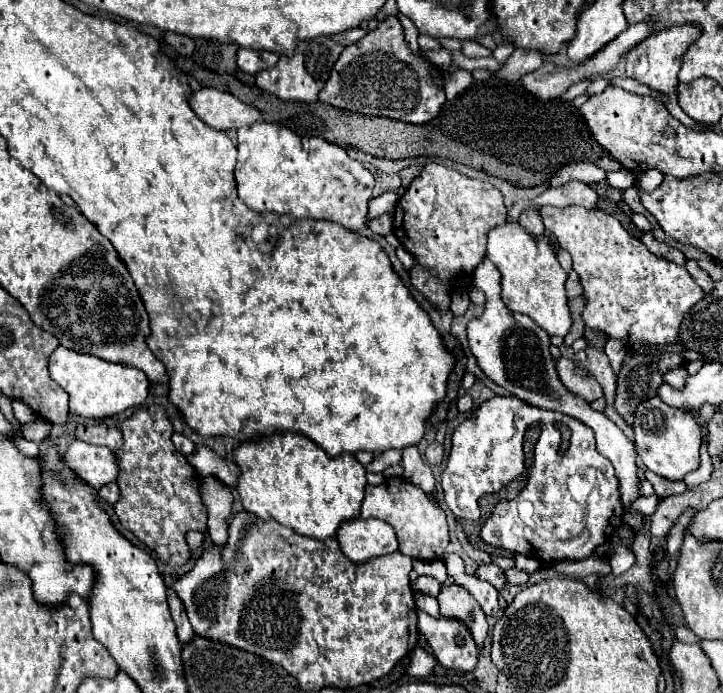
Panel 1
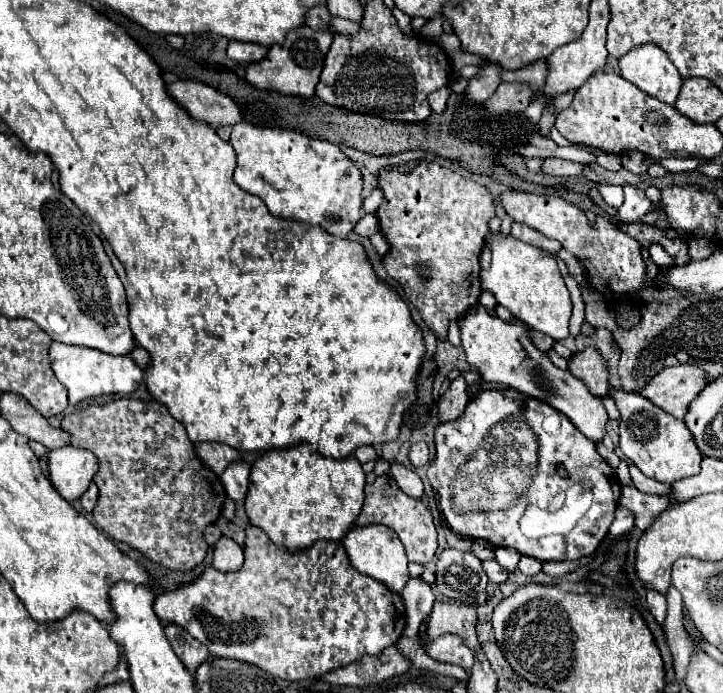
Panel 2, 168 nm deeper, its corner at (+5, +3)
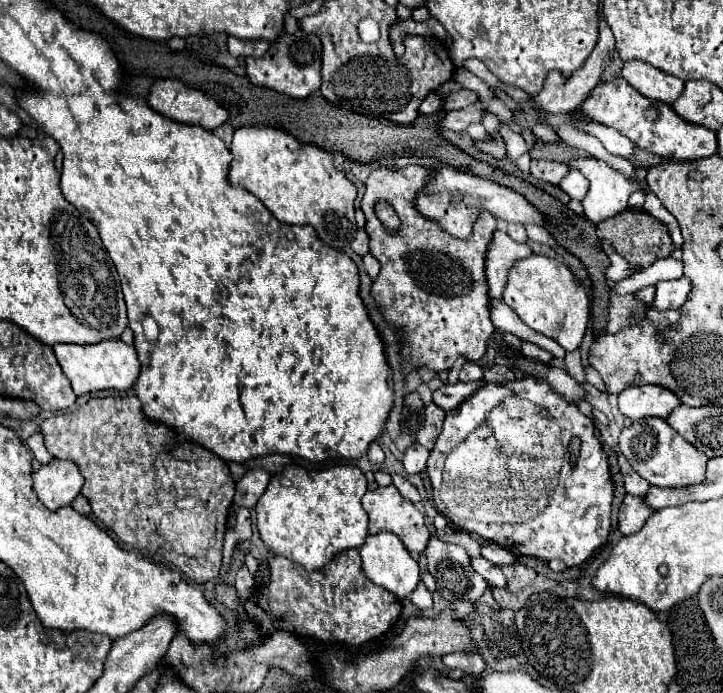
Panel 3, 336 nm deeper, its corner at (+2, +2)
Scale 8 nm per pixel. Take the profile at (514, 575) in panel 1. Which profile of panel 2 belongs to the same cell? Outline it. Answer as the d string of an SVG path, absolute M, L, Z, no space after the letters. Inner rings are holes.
M485 560L481 566L483 566L483 570L485 570L485 574L489 576L491 582L503 584L507 580L507 570L503 570L495 560Z

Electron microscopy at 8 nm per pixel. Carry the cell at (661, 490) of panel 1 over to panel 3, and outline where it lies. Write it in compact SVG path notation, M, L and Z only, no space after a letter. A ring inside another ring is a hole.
M618 455L618 463L620 463L620 469L622 469L622 475L624 475L624 483L626 483L626 493L630 495L646 495L646 491L650 489L650 483L646 483L646 479L642 479L630 465L628 461L624 459L624 455Z

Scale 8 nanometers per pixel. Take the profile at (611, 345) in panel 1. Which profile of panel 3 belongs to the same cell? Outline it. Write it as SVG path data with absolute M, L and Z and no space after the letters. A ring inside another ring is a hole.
M640 419L620 433L620 449L634 471L656 487L686 487L704 481L706 455L678 435L664 419Z

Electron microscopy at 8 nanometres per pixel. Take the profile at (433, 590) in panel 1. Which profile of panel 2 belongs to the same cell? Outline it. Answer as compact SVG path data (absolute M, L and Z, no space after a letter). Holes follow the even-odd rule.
M411 578L401 596L403 596L403 604L405 604L405 614L407 614L407 624L405 624L403 636L415 638L415 636L419 636L423 620L431 614L435 596L431 592L431 586L419 578Z

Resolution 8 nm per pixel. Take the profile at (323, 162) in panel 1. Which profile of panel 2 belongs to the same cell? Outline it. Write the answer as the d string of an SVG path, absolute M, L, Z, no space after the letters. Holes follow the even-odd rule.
M249 122L235 124L229 142L237 152L237 168L233 172L233 180L245 192L259 196L273 216L317 224L325 232L329 232L337 238L347 238L349 232L353 230L353 226L363 216L363 210L361 210L361 202L363 202L363 198L361 198L361 188L363 188L361 172L341 152L341 148L337 144L331 144L325 140L315 140L315 138L309 138L309 136L295 132L295 130L289 130L289 128L261 128L261 126L253 126Z

